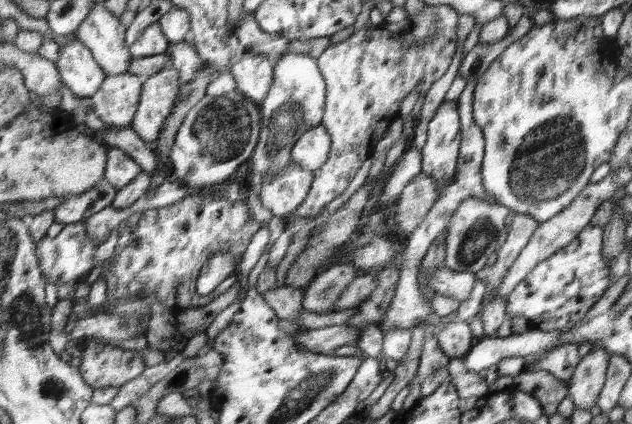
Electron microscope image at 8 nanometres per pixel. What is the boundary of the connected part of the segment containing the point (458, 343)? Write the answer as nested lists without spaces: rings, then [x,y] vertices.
[[[453,320],[437,336],[438,345],[448,358],[463,358],[476,339],[471,335],[468,321]]]

